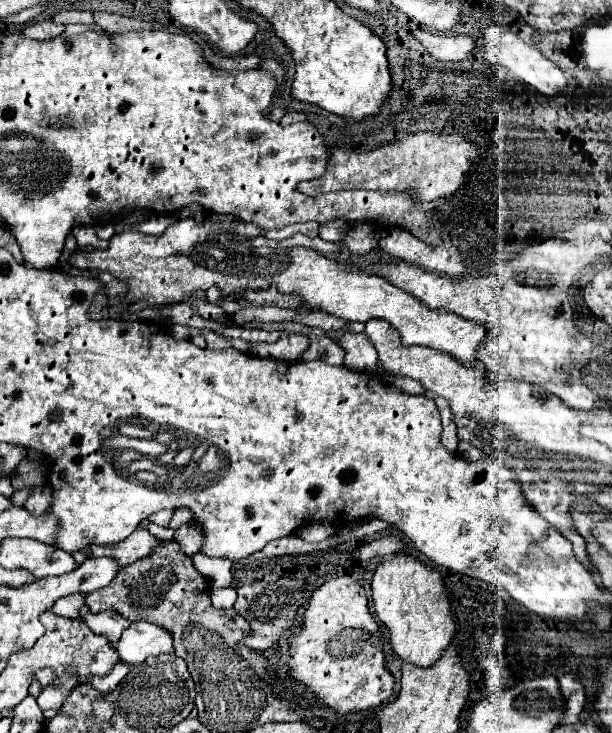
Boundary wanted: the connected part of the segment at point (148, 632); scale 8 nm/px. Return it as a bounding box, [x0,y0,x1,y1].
[115,620,173,664]

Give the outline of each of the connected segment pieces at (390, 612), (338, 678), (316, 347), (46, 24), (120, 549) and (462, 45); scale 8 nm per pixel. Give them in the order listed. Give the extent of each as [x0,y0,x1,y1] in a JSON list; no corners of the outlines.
[[373,554,455,668],[289,576,393,716],[301,328,345,366],[23,18,65,40],[81,528,161,568],[413,30,475,62]]

